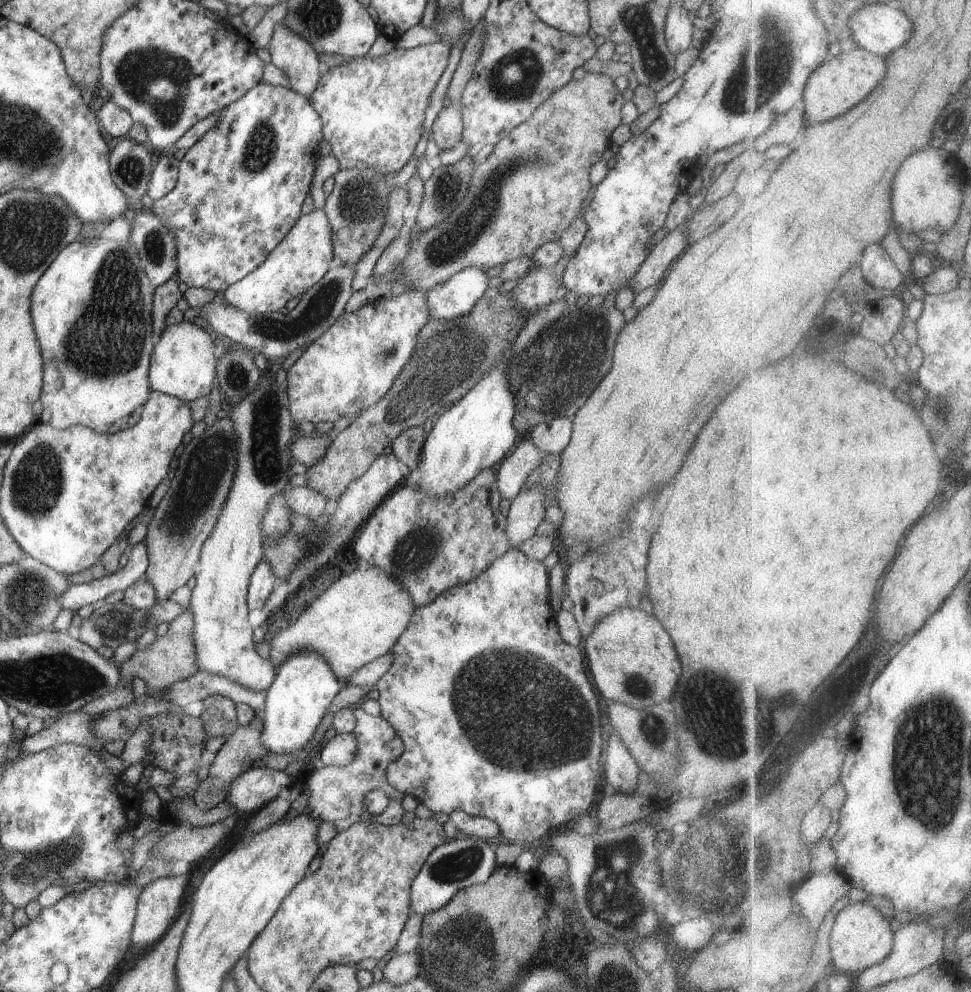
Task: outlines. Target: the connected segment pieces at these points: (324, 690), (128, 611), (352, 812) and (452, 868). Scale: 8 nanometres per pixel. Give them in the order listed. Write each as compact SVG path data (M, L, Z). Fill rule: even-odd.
M306 650L306 652L294 654L288 660L282 662L276 669L274 682L270 685L270 688L267 688L266 708L260 714L262 720L264 720L264 730L262 730L260 744L266 750L267 760L272 762L275 756L293 756L296 759L296 756L306 746L309 746L308 742L314 738L316 728L322 722L322 717L327 713L330 704L332 704L343 685L344 683L336 678L332 668L328 666L328 662L320 654L316 654L316 652Z
M123 601L115 604L106 603L98 609L94 609L92 615L86 620L82 619L80 628L74 633L78 640L92 646L92 648L100 648L100 646L110 646L112 650L116 650L120 644L126 642L134 642L140 638L147 630L156 630L157 625L148 622L149 610L134 610L130 606L126 606Z
M358 705L353 711L356 719L353 733L358 742L358 752L354 760L348 766L329 765L312 772L304 787L310 792L308 796L310 818L318 818L321 822L332 822L338 833L362 820L372 820L372 824L384 824L384 826L396 825L401 822L405 812L402 808L404 794L394 790L386 780L386 768L404 752L402 740L396 736L396 731L385 718L372 716ZM374 790L384 792L388 798L386 809L378 815L371 814L364 806L364 798Z
M459 836L450 841L447 840L430 852L418 876L412 881L410 891L412 913L416 912L423 917L435 909L440 910L456 896L459 890L484 884L494 872L496 865L495 852L486 841L476 836Z

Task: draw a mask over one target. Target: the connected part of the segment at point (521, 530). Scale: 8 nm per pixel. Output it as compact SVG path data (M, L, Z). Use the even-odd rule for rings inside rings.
M532 486L516 495L506 516L506 536L512 548L520 548L524 540L535 535L548 507L540 486Z

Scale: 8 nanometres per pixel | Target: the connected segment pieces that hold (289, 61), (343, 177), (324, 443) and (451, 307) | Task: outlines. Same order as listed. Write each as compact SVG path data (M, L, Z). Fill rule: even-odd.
M282 22L274 26L272 38L266 47L271 63L288 76L290 89L309 97L316 90L323 71L314 46Z
M374 168L340 169L334 176L334 188L326 199L324 212L332 226L333 255L347 266L358 264L376 244L386 222L391 187Z
M302 434L299 439L289 444L292 461L310 467L322 460L330 444L331 435Z
M464 268L434 288L424 292L433 319L454 320L468 314L488 288L488 270Z

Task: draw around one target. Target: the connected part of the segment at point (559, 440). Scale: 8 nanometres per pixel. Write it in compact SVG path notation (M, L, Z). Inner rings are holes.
M554 418L537 424L528 432L527 437L542 453L560 456L570 442L572 430L573 419Z

